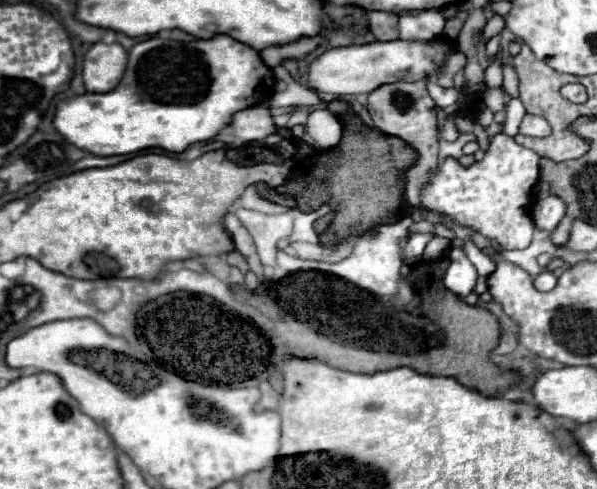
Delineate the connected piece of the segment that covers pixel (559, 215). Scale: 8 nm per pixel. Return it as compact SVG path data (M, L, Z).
M549 195L533 203L531 217L535 227L541 231L553 231L557 223L563 219L563 215L565 215L565 203L557 195Z

